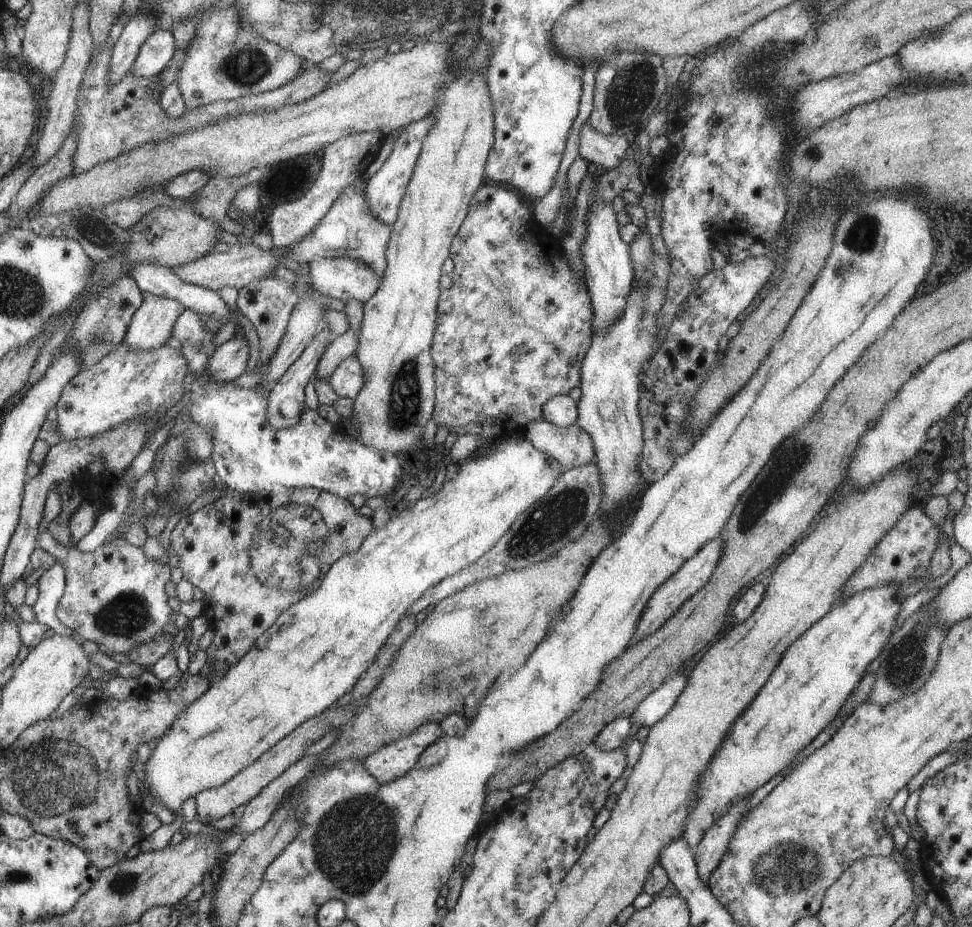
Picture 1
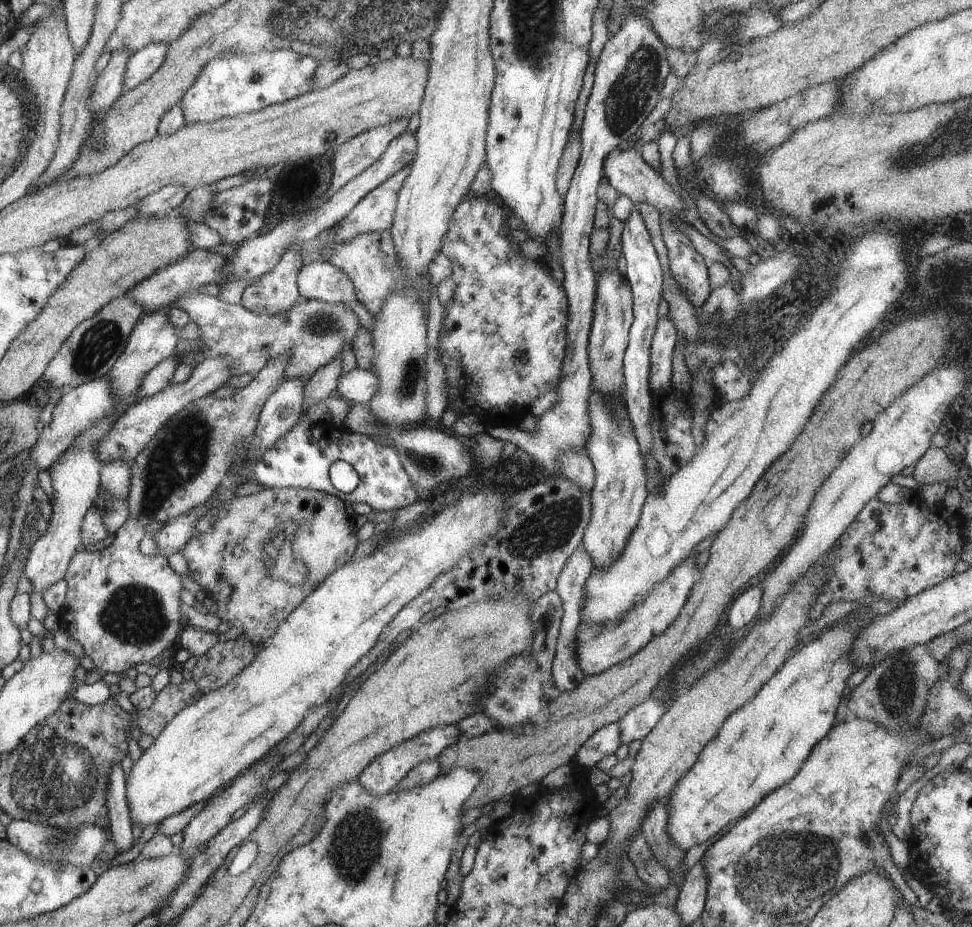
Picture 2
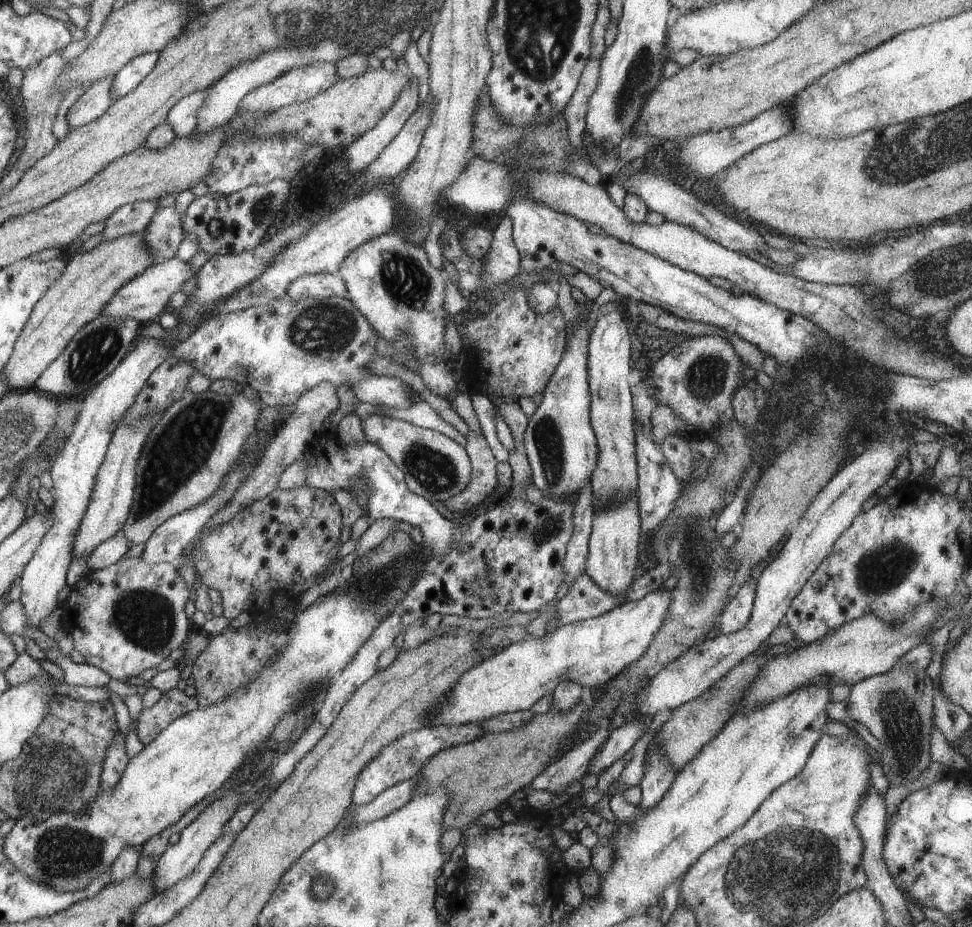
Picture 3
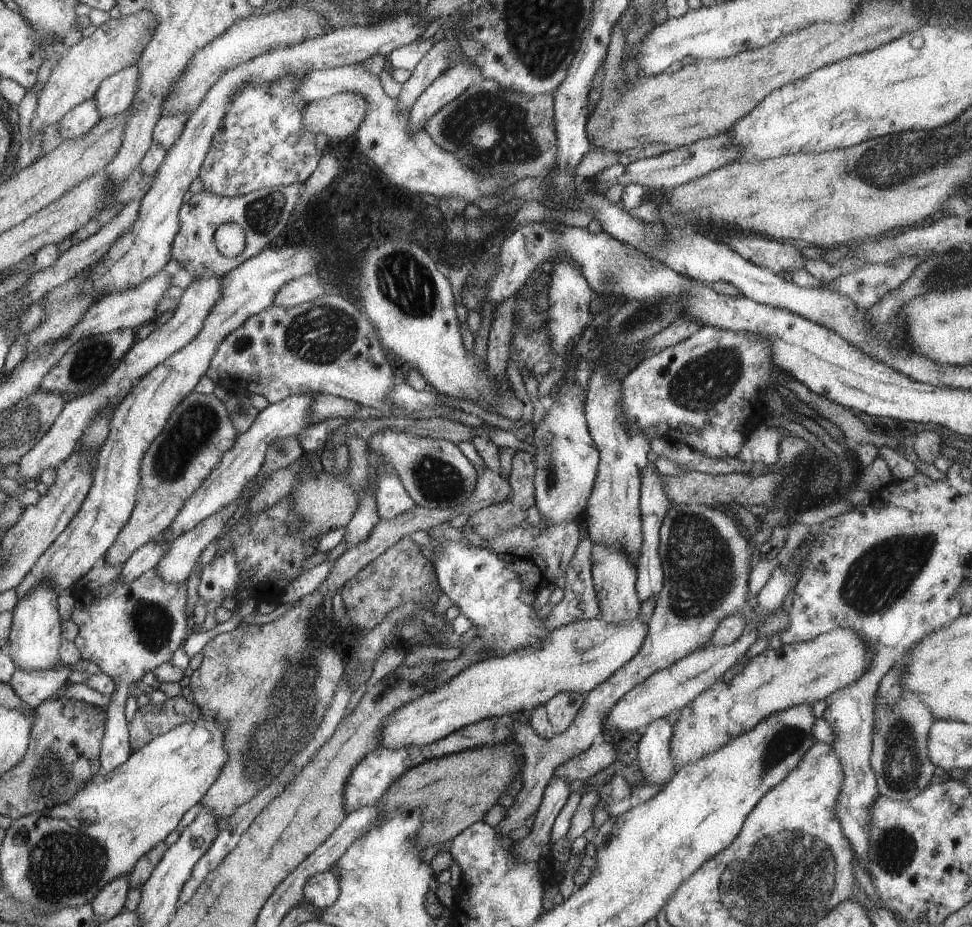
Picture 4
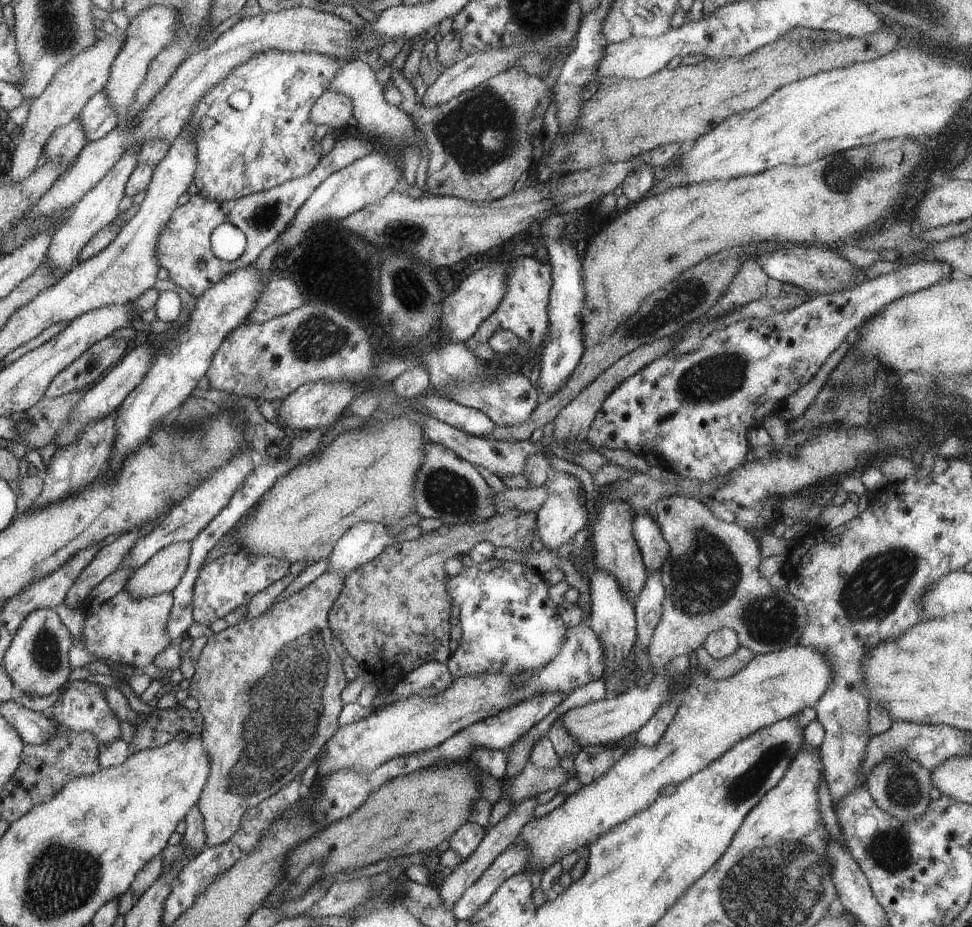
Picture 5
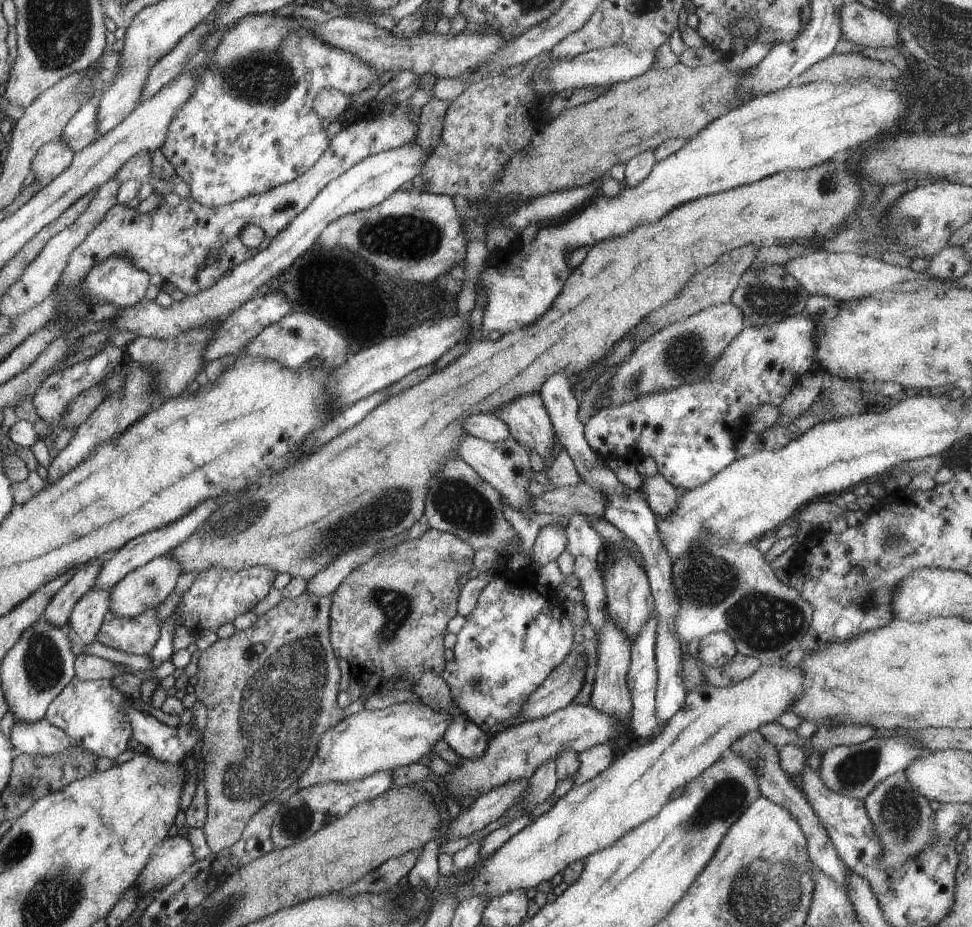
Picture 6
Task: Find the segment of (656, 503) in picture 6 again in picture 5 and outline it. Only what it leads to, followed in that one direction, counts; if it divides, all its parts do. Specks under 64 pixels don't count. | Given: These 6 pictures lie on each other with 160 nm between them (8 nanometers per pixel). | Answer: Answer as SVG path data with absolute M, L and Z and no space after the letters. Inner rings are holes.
M686 496L662 498L656 504L654 518L670 550L660 570L666 592L662 602L662 616L648 644L648 656L654 672L662 672L662 668L672 658L694 653L703 646L710 634L722 628L732 628L738 634L740 646L750 648L756 655L799 644L800 636L807 626L807 608L798 598L786 592L786 589L778 590L770 586L769 578L764 578L758 572L762 557L760 558L759 544L752 533L742 526L721 520L710 512L705 503Z

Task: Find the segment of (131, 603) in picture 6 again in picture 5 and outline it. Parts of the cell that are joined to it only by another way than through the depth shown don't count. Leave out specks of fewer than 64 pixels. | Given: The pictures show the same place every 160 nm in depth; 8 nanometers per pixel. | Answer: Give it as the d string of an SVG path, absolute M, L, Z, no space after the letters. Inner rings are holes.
M174 542L160 550L141 568L134 571L134 576L130 576L125 590L128 590L135 598L152 598L162 592L173 592L188 569L191 544L192 542Z

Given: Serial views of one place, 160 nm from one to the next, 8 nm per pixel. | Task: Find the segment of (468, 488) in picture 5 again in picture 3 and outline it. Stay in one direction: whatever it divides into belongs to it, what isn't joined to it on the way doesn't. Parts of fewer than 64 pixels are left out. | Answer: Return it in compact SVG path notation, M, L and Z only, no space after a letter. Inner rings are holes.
M380 415L364 418L362 426L367 442L385 450L401 467L410 492L427 498L432 504L446 502L462 492L471 481L471 460L465 447L445 434Z

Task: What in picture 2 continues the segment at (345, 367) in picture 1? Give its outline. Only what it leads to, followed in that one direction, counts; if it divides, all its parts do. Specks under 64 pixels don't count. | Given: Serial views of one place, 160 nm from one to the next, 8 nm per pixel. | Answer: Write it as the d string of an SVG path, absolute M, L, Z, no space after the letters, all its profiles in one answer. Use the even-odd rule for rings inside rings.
M355 368L346 376L339 378L337 390L344 400L360 404L369 404L379 391L380 379L373 371Z

